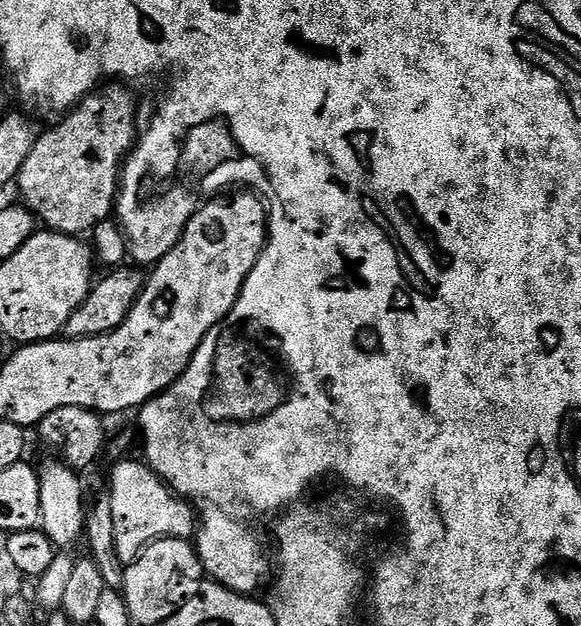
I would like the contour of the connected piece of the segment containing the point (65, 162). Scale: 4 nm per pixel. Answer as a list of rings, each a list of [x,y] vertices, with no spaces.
[[[108,85],[81,99],[63,116],[57,127],[37,138],[30,157],[22,165],[18,176],[23,206],[27,207],[47,230],[60,235],[87,236],[96,226],[113,214],[120,193],[122,164],[138,142],[136,131],[136,103],[124,85]]]

